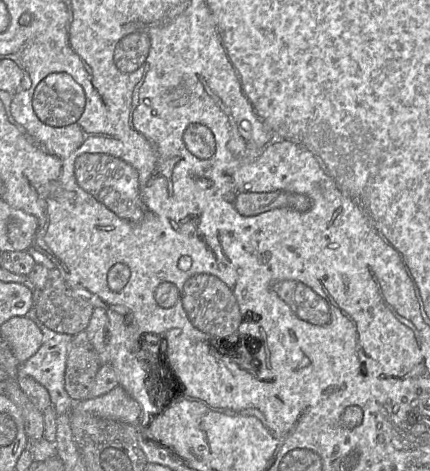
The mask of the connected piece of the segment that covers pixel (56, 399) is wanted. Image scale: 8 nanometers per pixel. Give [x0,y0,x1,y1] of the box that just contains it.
[18,290,75,415]

